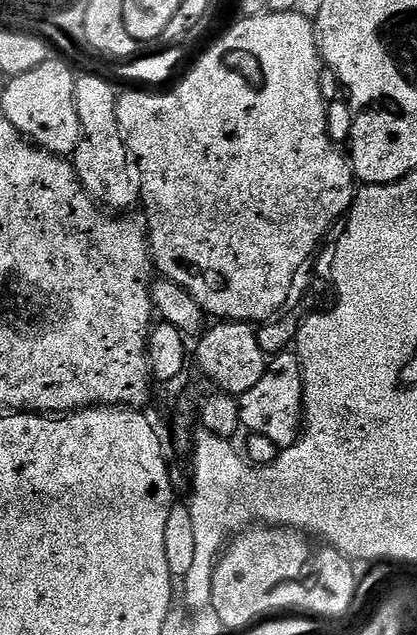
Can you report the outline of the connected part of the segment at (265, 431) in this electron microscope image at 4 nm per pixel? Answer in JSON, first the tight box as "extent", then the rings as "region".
{"extent":[238,351,303,450],"region":[[[284,351],[272,356],[267,362],[265,375],[257,382],[253,391],[238,398],[239,419],[248,434],[260,433],[265,439],[273,439],[280,450],[285,450],[299,439],[303,427],[303,376],[299,370],[299,359],[294,352]]]}

